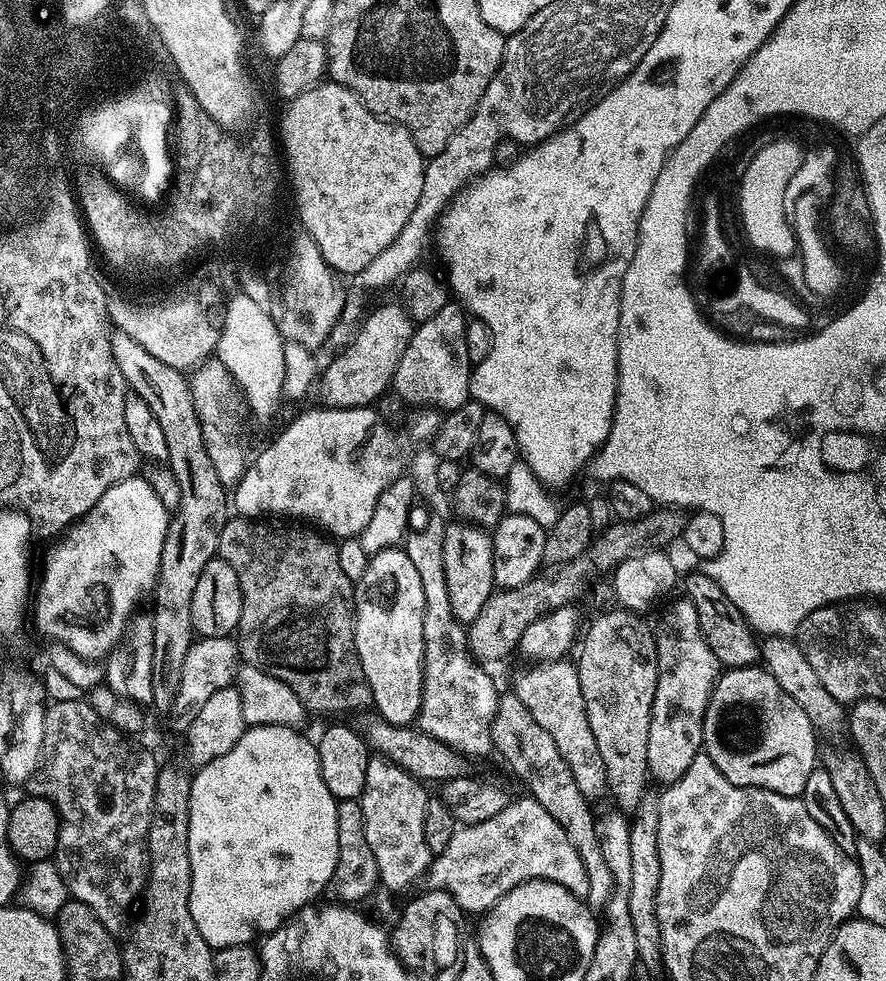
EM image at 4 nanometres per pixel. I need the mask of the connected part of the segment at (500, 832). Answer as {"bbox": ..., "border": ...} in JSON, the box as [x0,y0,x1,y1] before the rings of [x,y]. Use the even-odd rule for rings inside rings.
{"bbox":[426,794,588,914],"border":[[[524,794],[522,798],[514,798],[502,810],[502,814],[494,814],[494,818],[486,818],[486,822],[477,824],[465,824],[457,827],[454,838],[450,838],[446,850],[435,853],[432,865],[426,873],[426,884],[429,889],[449,892],[458,905],[461,913],[480,912],[487,914],[510,890],[514,890],[526,880],[549,880],[550,882],[568,888],[573,895],[583,897],[588,883],[586,882],[586,870],[582,870],[582,858],[578,858],[578,850],[570,846],[566,833],[550,814],[546,814],[545,808],[533,800],[531,796]]]}

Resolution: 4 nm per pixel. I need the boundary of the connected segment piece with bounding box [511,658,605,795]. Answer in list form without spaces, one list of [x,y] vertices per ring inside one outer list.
[[[566,658],[536,662],[524,672],[516,673],[512,686],[512,694],[529,710],[538,726],[554,739],[554,746],[570,766],[578,788],[589,795],[596,784],[601,785],[605,781],[605,770],[588,722],[577,665]]]

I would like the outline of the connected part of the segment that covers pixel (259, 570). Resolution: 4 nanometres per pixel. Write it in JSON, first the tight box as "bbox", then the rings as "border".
{"bbox":[216,515,373,718],"border":[[[233,515],[222,526],[216,547],[219,559],[228,560],[230,566],[234,566],[234,574],[238,574],[238,586],[242,586],[242,616],[238,629],[238,643],[243,663],[249,668],[257,668],[278,678],[278,682],[286,682],[286,686],[290,686],[290,690],[294,690],[294,694],[298,694],[298,698],[309,713],[317,712],[320,716],[332,716],[328,718],[344,718],[347,712],[360,712],[363,708],[371,709],[373,702],[370,686],[366,682],[366,674],[362,674],[362,662],[358,662],[358,650],[354,646],[354,622],[356,621],[352,603],[354,581],[346,578],[346,573],[342,571],[342,562],[338,562],[337,545],[327,535],[308,526],[275,528],[272,524],[263,524],[264,522],[260,518]]]}

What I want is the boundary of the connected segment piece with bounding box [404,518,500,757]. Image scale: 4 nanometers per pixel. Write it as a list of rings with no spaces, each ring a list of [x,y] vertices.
[[[434,519],[425,530],[411,531],[404,540],[404,549],[414,570],[421,579],[426,598],[422,618],[422,638],[424,639],[424,689],[422,706],[418,717],[420,731],[438,738],[448,748],[461,757],[492,756],[492,723],[496,707],[500,701],[496,684],[481,666],[471,649],[468,648],[468,633],[465,625],[457,620],[450,608],[446,589],[443,519]]]

